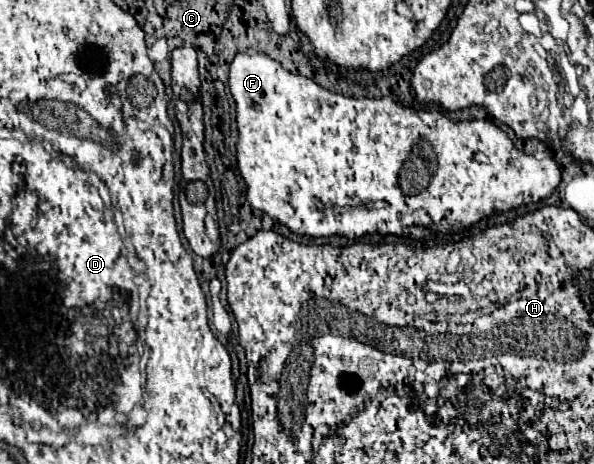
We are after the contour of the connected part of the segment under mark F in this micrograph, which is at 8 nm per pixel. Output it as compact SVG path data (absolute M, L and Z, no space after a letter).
M253 52L253 54L237 54L231 62L231 72L229 72L229 88L237 104L237 128L239 128L239 142L237 142L237 164L239 172L247 184L247 200L253 208L269 214L273 220L285 224L297 234L307 234L307 236L333 236L333 234L345 234L345 236L357 236L361 238L363 234L397 234L401 236L407 226L427 226L427 224L437 224L441 230L441 236L449 232L463 230L475 222L479 222L483 216L493 214L493 212L507 212L513 206L521 204L533 204L549 194L559 186L561 182L561 172L558 164L551 156L537 158L531 154L525 154L515 148L511 138L493 122L489 120L469 120L469 122L453 122L439 110L417 110L417 108L407 108L403 102L399 102L395 96L387 98L351 98L343 96L337 92L331 92L317 82L301 76L301 74L291 74L281 66L281 62L269 58L267 54Z

